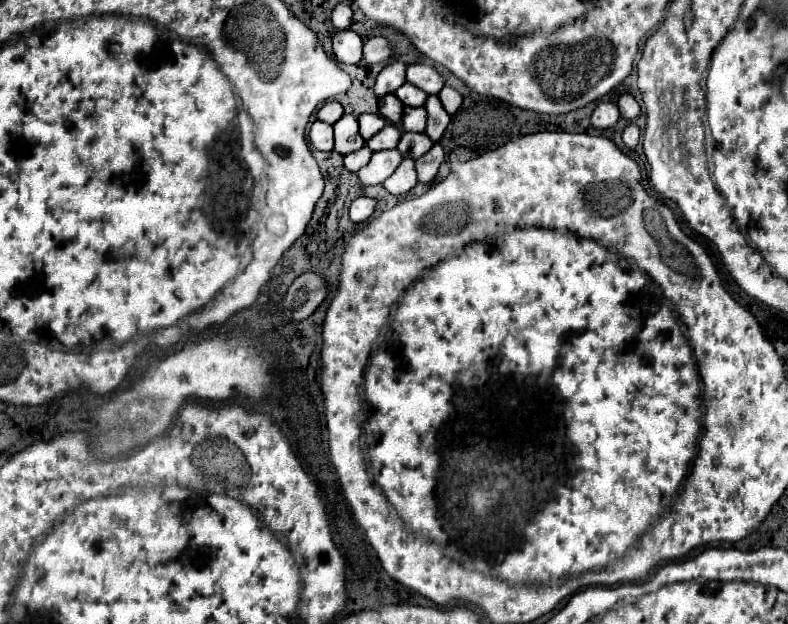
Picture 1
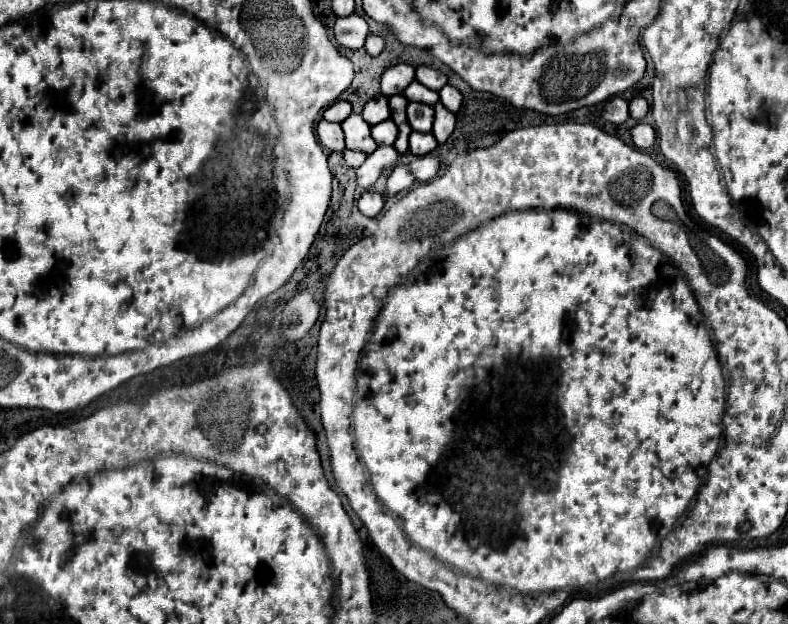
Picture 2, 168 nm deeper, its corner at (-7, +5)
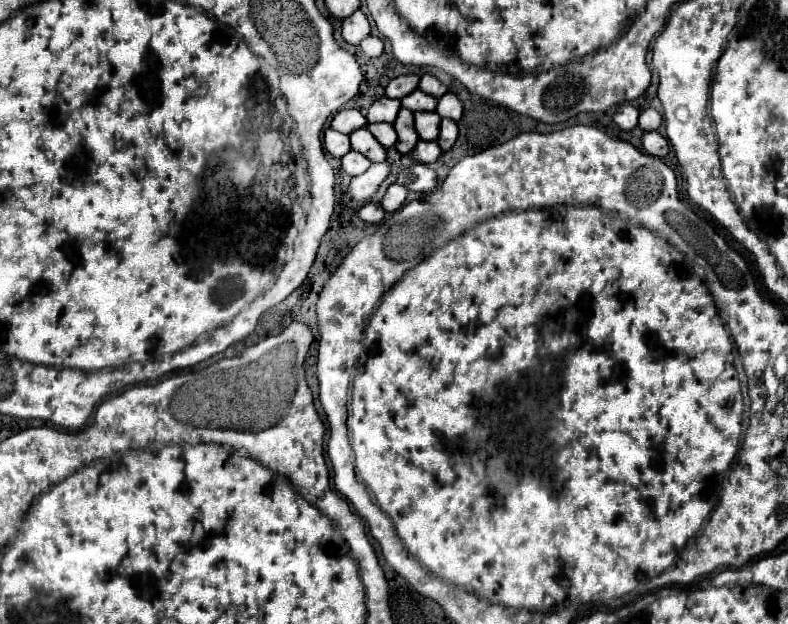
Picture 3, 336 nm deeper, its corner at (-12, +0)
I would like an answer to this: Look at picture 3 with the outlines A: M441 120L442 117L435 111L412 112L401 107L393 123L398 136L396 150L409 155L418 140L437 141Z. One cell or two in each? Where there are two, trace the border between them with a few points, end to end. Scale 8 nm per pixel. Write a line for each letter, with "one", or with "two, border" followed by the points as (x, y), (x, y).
A: two, border (413, 112), (414, 128), (420, 139)

